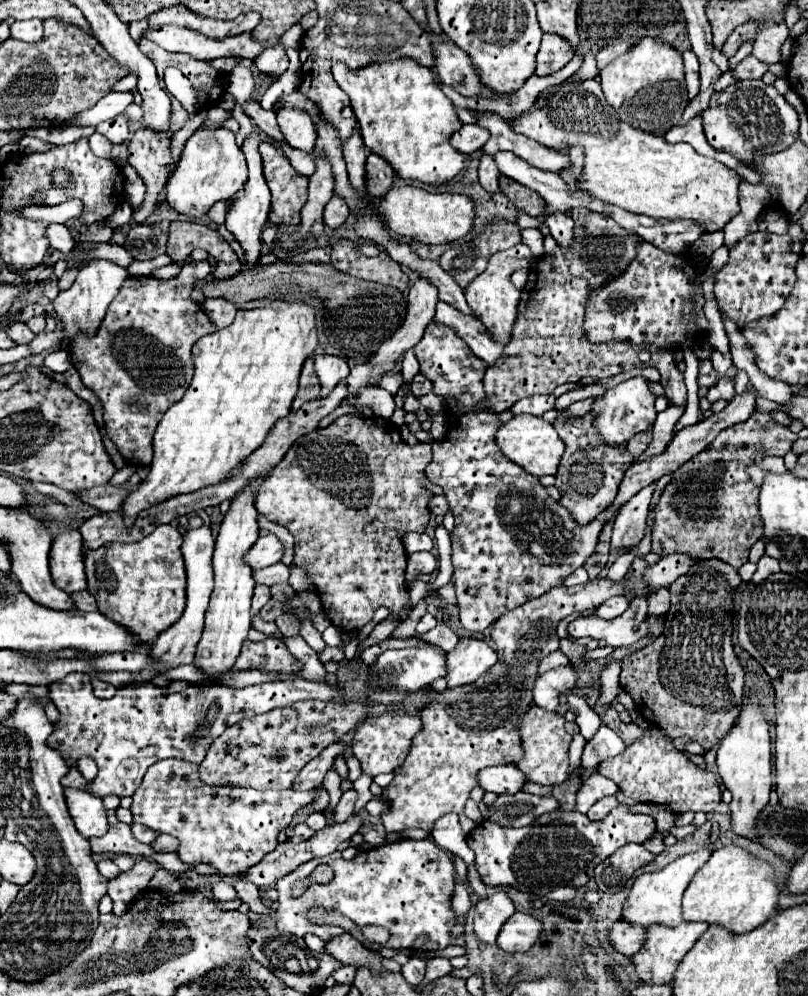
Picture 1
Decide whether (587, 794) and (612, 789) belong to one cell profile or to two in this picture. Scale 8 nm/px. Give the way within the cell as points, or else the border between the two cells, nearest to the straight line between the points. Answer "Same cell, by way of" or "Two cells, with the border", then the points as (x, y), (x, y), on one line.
Same cell, by way of (608, 787)

